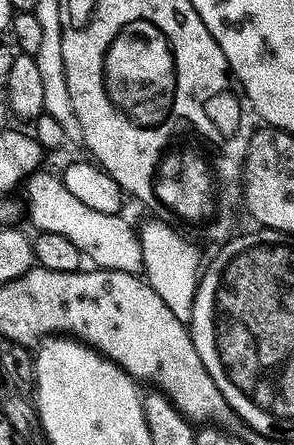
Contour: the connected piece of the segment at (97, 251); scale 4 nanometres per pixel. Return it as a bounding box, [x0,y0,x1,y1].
[27,173,145,275]

